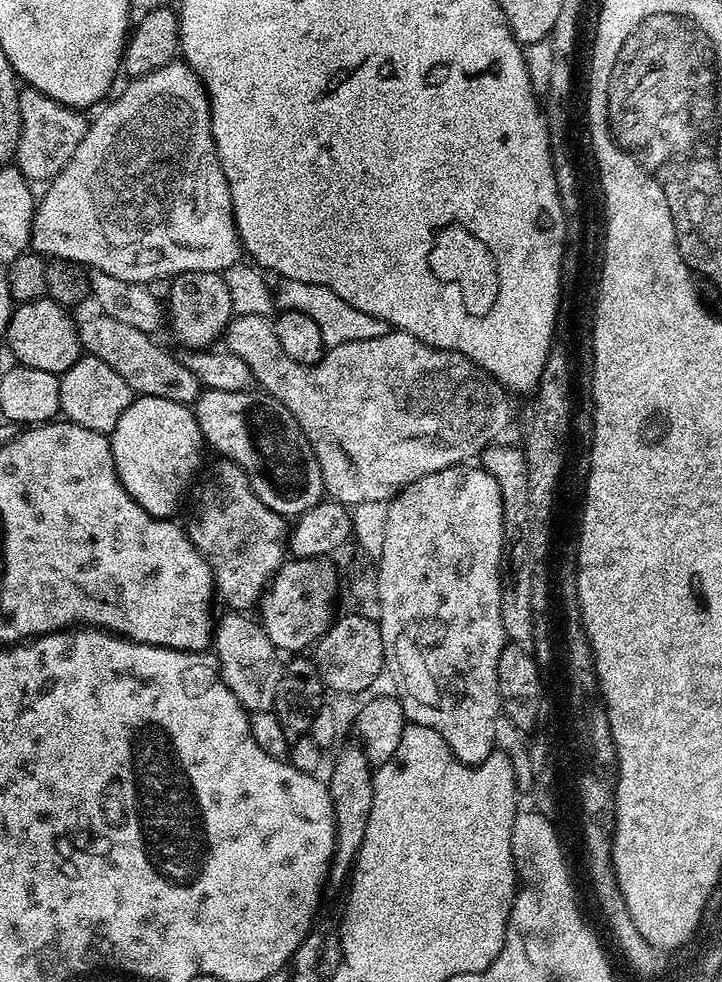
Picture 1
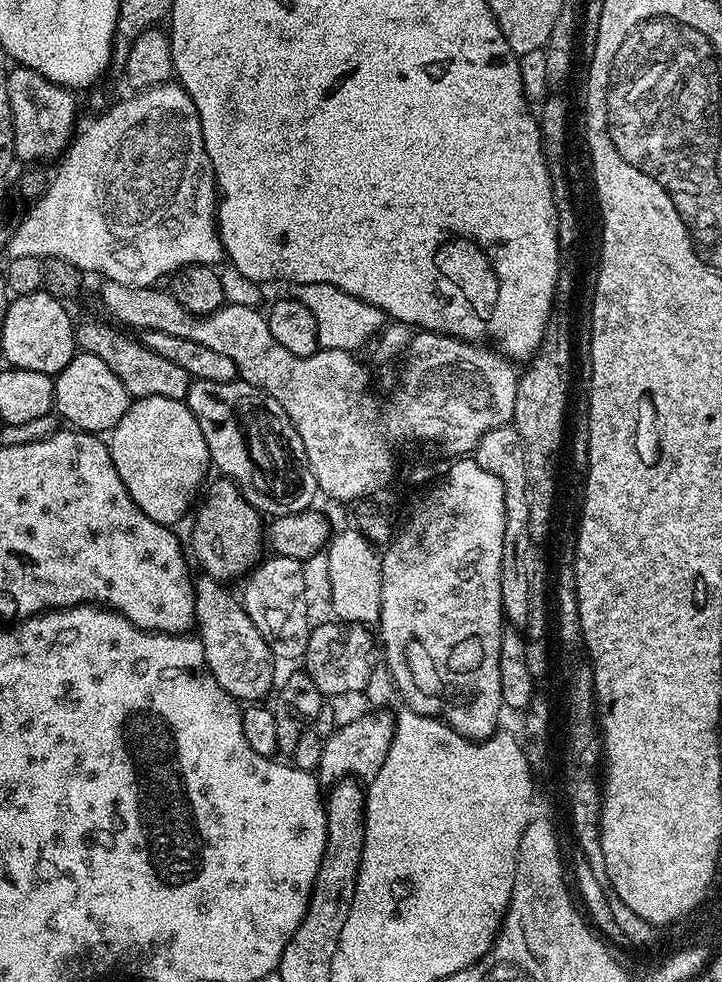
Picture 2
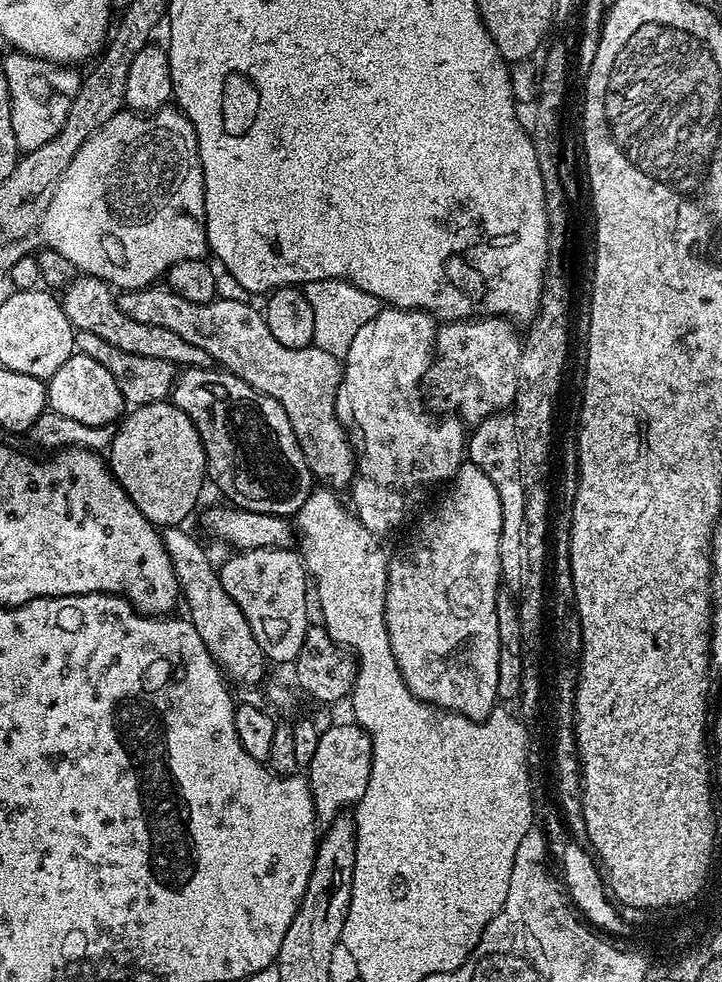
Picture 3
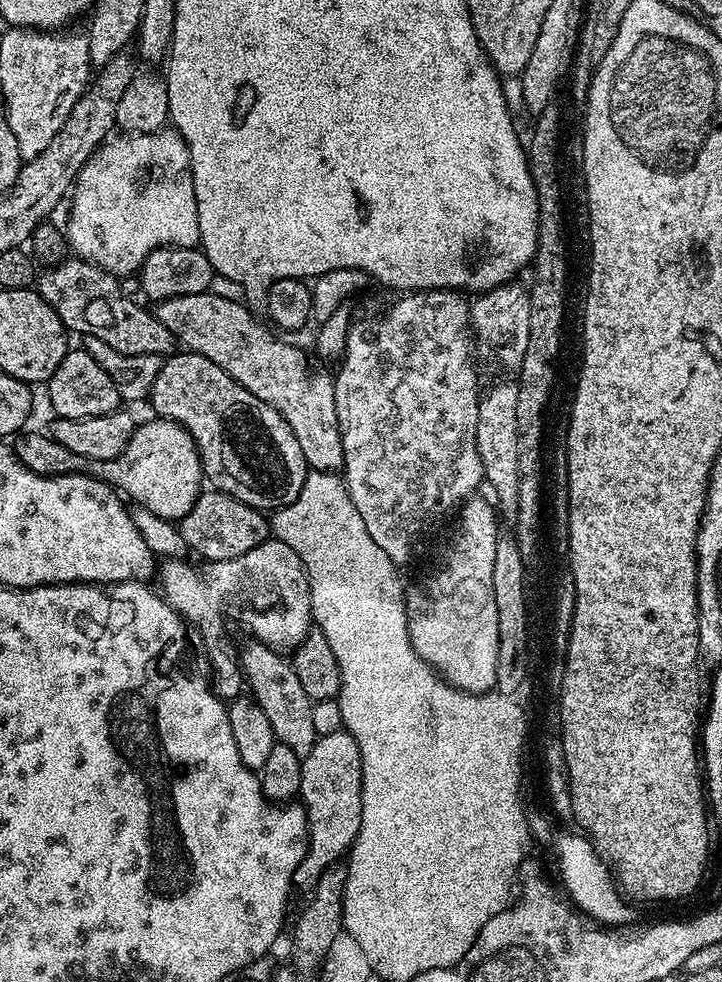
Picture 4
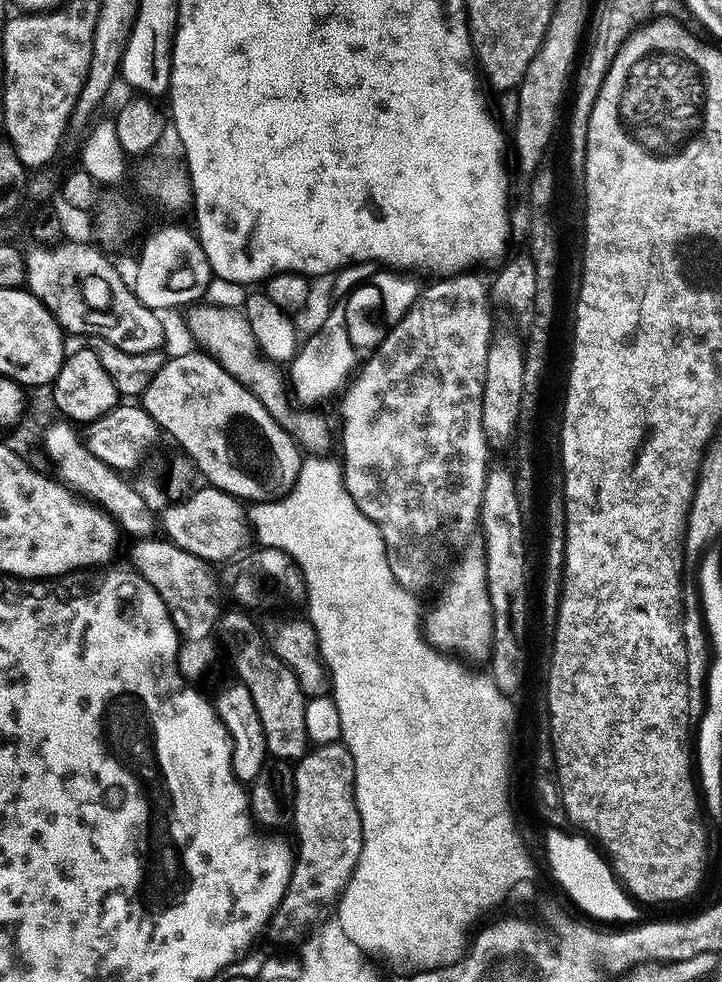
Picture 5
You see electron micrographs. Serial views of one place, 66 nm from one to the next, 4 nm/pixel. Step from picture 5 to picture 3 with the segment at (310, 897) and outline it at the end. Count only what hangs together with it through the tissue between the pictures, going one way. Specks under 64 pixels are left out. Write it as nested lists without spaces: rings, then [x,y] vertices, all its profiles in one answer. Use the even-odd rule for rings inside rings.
[[[333,723],[331,728],[321,732],[314,758],[306,766],[308,788],[316,807],[316,819],[327,826],[345,810],[359,804],[366,794],[372,769],[372,738],[359,724]]]

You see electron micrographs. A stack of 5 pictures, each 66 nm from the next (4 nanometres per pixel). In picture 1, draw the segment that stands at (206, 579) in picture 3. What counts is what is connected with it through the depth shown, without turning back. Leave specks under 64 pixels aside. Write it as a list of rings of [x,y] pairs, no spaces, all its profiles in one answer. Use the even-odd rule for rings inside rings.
[[[225,611],[225,616],[214,624],[215,663],[226,686],[249,712],[271,712],[276,706],[278,682],[282,675],[282,656],[272,645],[259,619],[243,612]]]

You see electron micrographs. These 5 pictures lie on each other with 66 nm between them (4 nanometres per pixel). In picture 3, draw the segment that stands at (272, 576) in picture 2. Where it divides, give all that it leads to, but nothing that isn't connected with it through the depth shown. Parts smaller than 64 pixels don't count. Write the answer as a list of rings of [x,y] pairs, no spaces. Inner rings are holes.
[[[250,548],[237,551],[223,565],[219,565],[220,585],[234,598],[238,610],[246,614],[246,622],[250,622],[250,630],[254,630],[254,638],[258,638],[258,646],[262,646],[265,657],[276,664],[291,665],[299,658],[303,640],[310,627],[308,620],[308,596],[310,600],[310,577],[299,551],[292,548]]]

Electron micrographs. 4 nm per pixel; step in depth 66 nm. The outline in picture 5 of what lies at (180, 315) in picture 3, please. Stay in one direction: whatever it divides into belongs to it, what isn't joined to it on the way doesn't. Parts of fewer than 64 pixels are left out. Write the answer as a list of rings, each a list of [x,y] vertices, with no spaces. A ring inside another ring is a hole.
[[[207,302],[197,303],[186,312],[190,334],[195,340],[195,347],[201,352],[213,356],[221,366],[235,378],[295,439],[301,449],[308,454],[324,454],[334,444],[334,432],[328,429],[328,420],[322,413],[308,406],[297,406],[290,395],[290,384],[279,363],[268,359],[250,330],[250,322],[238,308],[219,308]]]

